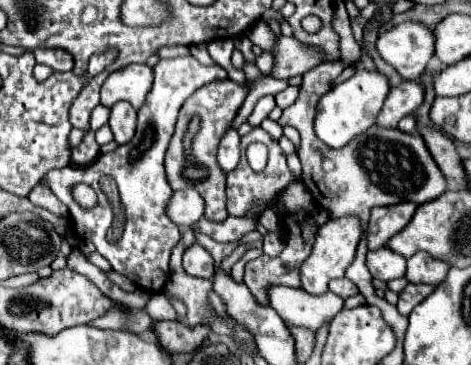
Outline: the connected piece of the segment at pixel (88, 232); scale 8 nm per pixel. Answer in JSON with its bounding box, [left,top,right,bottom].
[42,56,228,292]

